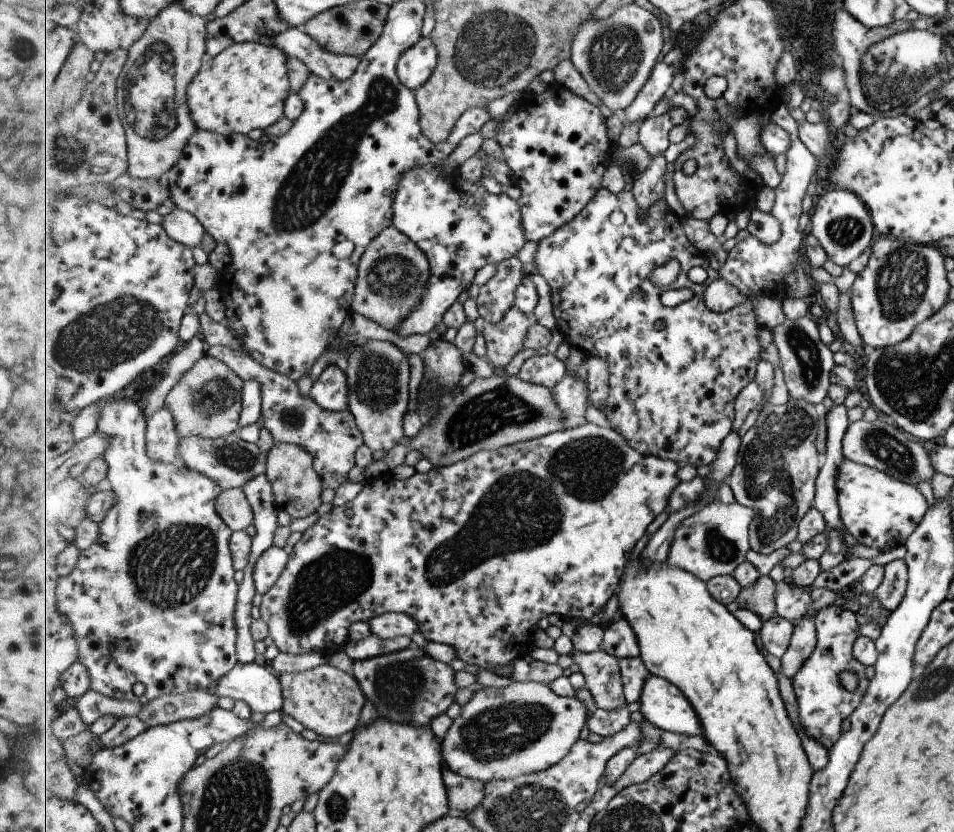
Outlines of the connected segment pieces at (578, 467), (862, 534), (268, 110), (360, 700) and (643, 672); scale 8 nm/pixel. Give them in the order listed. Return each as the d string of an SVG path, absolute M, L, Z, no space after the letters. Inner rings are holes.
M586 423L533 440L502 446L497 450L480 450L455 464L434 466L428 473L416 471L405 480L393 478L388 470L375 479L365 481L361 494L355 500L351 500L345 506L333 506L302 533L302 537L292 548L287 568L281 574L281 578L263 596L260 617L269 626L270 637L279 652L293 656L342 649L349 640L351 626L356 622L370 622L383 613L405 613L419 622L419 632L427 641L453 646L457 658L463 662L476 664L483 670L499 670L503 666L511 666L514 660L532 652L523 642L529 638L531 628L539 624L541 617L558 614L564 620L575 618L591 620L607 606L607 602L615 596L617 587L621 584L625 566L635 544L645 536L649 526L657 520L657 516L668 509L675 488L681 484L677 478L677 470L680 468L677 462L663 460L659 456L643 456L612 426ZM459 556L467 556L463 568L459 564ZM477 578L483 578L479 592Z
M845 458L837 466L835 490L838 515L845 530L853 536L855 542L875 548L878 552L885 550L887 544L890 545L889 550L904 545L928 508L915 485L901 482L884 471Z
M254 41L235 43L215 56L211 68L199 72L188 90L188 102L196 127L221 135L236 133L247 135L255 129L265 131L282 120L285 117L284 106L291 94L287 58L288 55L278 47Z
M327 663L298 673L281 673L278 680L284 697L282 712L304 728L313 730L319 736L339 738L360 726L362 710L368 698L354 675Z
M641 657L620 659L621 674L624 686L626 702L638 702L642 700L643 688L652 672L647 668L646 662Z

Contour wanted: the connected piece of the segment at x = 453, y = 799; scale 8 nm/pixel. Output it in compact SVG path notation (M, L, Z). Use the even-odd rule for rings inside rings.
M443 761L443 778L446 782L447 792L450 799L450 808L468 815L483 804L487 792L485 792L485 782L472 778L465 778L462 774L457 774Z

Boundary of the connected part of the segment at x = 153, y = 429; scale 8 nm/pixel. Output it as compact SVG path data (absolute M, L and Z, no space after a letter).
M167 402L162 409L147 418L147 425L146 446L150 458L163 463L177 462L181 435L176 430L176 423Z

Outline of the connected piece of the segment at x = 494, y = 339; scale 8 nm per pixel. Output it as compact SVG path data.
M515 305L501 322L485 322L483 336L486 343L485 359L496 368L505 368L521 350L529 334L529 316Z

